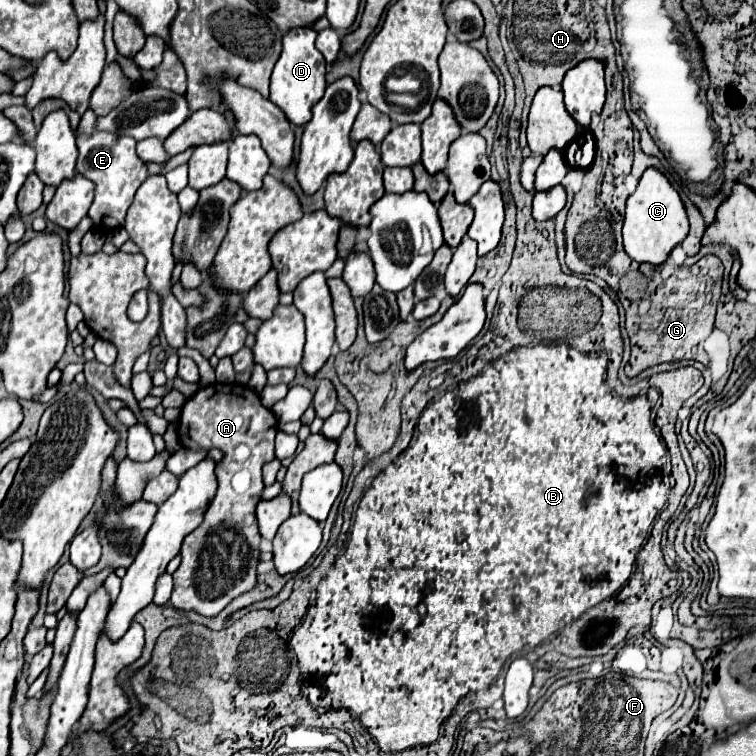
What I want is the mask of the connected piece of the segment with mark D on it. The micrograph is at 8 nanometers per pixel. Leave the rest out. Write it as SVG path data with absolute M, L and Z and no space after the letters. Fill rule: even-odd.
M309 27L291 29L283 37L283 51L271 75L271 103L275 103L293 125L305 125L311 119L311 107L323 97L325 91L325 59L315 49L317 33Z

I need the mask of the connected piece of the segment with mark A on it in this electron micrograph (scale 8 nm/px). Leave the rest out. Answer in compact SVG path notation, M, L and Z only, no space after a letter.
M213 383L199 389L181 411L179 441L187 449L221 449L223 461L215 467L217 495L209 503L203 523L189 533L189 539L181 547L181 565L173 573L175 589L171 603L181 611L197 611L205 617L219 615L225 605L245 591L251 591L257 583L257 559L259 559L259 529L255 519L255 507L263 491L261 467L275 459L277 417L271 409L263 407L259 395L247 385L239 383Z

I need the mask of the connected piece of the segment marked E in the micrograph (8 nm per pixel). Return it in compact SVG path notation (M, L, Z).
M85 111L79 123L77 135L77 173L95 183L95 199L89 209L93 229L105 233L123 227L129 205L135 199L139 185L149 177L147 165L135 155L135 139L119 133L99 133L95 131L93 111Z

